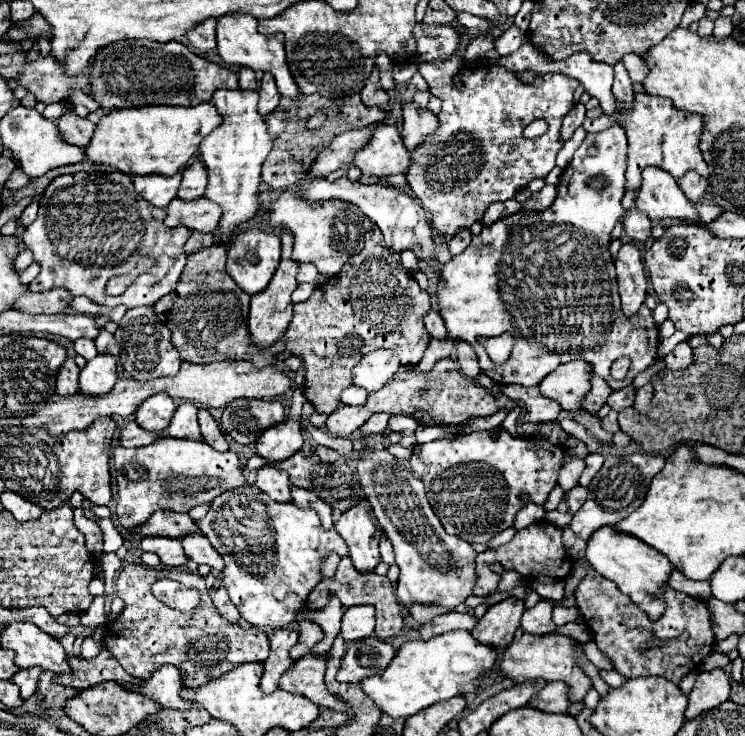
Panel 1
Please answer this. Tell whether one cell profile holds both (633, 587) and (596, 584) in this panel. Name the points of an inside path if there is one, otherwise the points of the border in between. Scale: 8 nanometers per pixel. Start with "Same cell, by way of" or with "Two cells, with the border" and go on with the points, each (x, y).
Two cells, with the border (590, 567), (593, 567), (601, 576), (614, 582), (623, 594), (629, 596), (631, 601), (639, 606), (640, 610), (650, 617), (650, 620), (654, 621)

